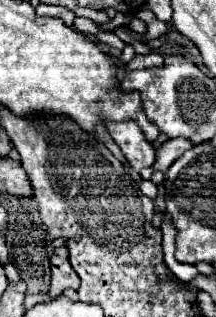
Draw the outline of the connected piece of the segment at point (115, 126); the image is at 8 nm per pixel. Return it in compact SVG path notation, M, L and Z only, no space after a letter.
M112 121L106 123L110 137L122 149L126 161L140 171L142 167L152 167L156 151L154 145L144 137L144 131L136 125L136 121Z

